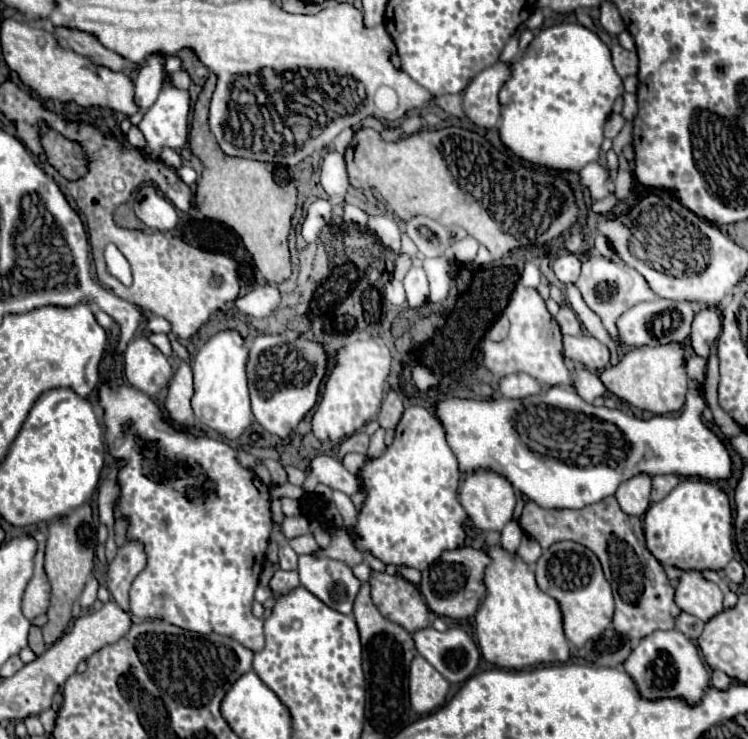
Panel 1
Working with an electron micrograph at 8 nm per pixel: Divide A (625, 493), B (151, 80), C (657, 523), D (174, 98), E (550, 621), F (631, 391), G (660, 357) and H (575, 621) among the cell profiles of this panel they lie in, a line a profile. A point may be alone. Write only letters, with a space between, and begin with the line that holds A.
A
B
C
D
E
F G
H

